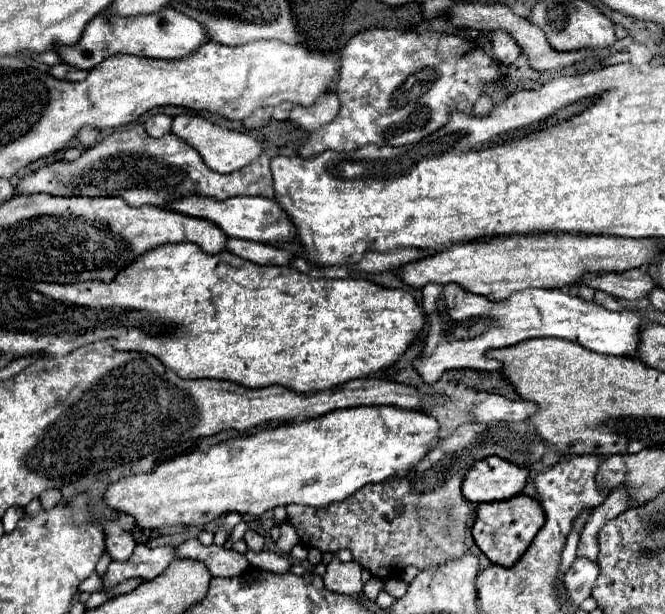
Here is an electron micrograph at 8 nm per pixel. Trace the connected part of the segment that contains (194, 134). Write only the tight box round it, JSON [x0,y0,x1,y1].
[171,114,263,174]

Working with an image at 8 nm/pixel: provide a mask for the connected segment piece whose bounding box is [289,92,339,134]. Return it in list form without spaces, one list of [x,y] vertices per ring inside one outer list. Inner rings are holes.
[[[331,92],[327,94],[327,98],[319,98],[319,102],[311,108],[293,106],[289,122],[295,124],[301,132],[311,134],[311,132],[317,132],[321,126],[329,124],[337,116],[337,112],[339,112],[339,100],[337,100],[337,94]]]

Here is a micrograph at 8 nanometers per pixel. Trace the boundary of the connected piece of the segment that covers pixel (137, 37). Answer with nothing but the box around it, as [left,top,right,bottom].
[57,8,211,70]

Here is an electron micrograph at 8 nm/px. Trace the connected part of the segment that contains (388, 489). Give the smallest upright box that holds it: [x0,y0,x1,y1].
[287,422,545,580]

